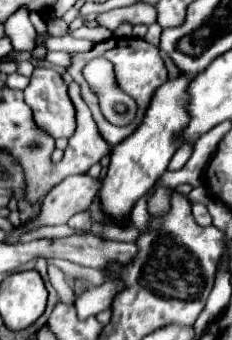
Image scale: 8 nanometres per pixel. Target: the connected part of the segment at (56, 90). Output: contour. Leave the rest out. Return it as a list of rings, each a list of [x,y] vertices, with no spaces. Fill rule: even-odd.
[[[36,66],[30,84],[24,90],[24,100],[34,112],[40,128],[46,128],[54,138],[70,138],[74,122],[74,106],[68,98],[68,84],[50,68]]]

